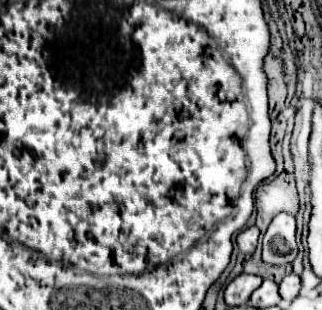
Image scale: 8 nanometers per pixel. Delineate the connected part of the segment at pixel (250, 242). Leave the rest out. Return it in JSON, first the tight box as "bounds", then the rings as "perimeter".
{"bounds":[237,226,259,254],"perimeter":[[[249,226],[247,230],[243,230],[237,236],[237,246],[241,252],[245,254],[253,254],[257,248],[257,238],[259,238],[259,228],[257,226]]]}

